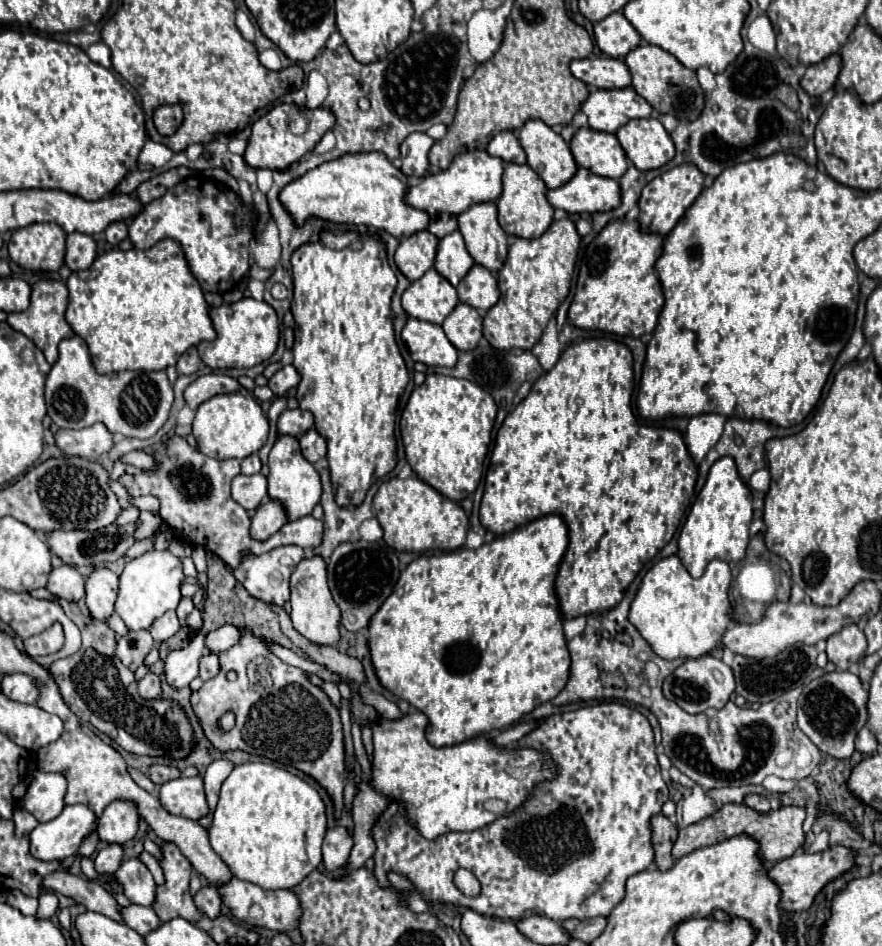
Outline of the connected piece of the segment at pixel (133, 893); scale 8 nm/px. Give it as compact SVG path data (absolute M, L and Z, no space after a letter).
M140 859L124 861L120 865L120 869L116 871L116 877L118 877L118 881L124 887L124 895L132 903L144 905L144 907L152 907L154 905L156 883L152 879L152 873L148 871L148 867Z

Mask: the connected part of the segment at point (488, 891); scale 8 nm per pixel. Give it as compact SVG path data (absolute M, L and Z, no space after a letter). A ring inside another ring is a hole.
M620 703L580 707L576 711L546 717L536 731L518 741L518 747L548 751L558 765L558 777L536 785L532 797L520 809L482 829L472 833L448 833L428 841L410 823L406 805L402 801L390 801L372 829L376 843L374 875L378 883L388 887L386 873L396 871L406 875L426 901L450 901L454 905L470 907L486 917L522 919L544 915L554 921L598 915L608 917L624 897L626 879L652 865L654 847L650 819L662 811L664 801L670 797L656 761L654 733L648 719L636 709ZM460 867L472 871L480 881L482 893L478 897L466 897L454 885L452 877Z

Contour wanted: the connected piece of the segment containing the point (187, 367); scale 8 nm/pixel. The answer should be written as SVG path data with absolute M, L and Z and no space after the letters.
M196 347L188 349L176 363L176 369L180 375L192 375L198 371L198 365L200 365L200 355L196 351Z

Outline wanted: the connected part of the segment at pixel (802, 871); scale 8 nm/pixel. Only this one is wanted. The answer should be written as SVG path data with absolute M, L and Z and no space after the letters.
M834 845L834 847L820 851L820 853L798 853L788 859L782 859L774 867L770 867L768 875L780 885L780 891L782 891L780 907L784 911L806 911L812 907L816 895L830 881L838 879L840 875L844 875L852 867L856 867L856 853L846 845Z

